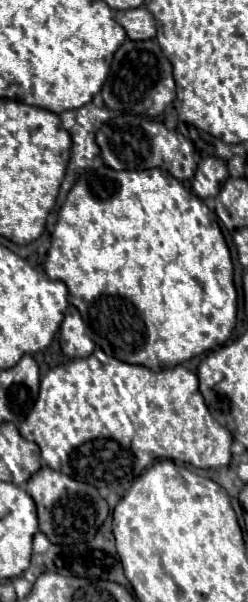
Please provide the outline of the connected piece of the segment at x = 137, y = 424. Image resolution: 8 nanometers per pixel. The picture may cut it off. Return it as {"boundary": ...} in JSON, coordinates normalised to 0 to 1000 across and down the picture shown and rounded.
{"boundary":[[[387,578],[371,591],[226,608],[169,628],[153,664],[73,714],[89,728],[161,741],[169,764],[210,781],[242,781],[266,791],[387,811],[444,807],[508,814],[589,774],[645,761],[774,771],[790,777],[879,777],[927,767],[935,721],[847,691],[798,648],[790,621],[734,605],[613,618],[589,608],[540,608],[476,596],[468,611],[464,596],[456,606],[435,601],[444,595]]]}

